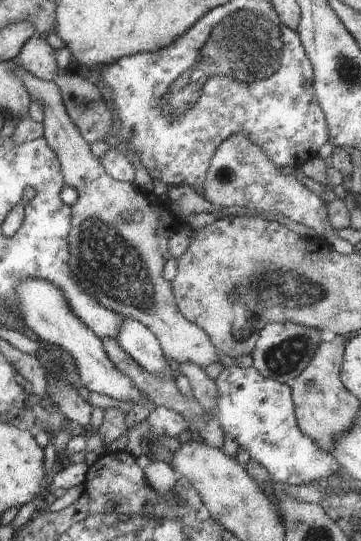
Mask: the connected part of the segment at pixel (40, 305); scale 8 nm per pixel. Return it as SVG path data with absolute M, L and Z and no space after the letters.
M34 278L25 279L17 287L17 296L25 325L39 337L43 344L54 343L72 355L84 387L91 392L96 391L96 393L108 395L112 399L131 403L132 407L144 405L150 411L158 407L146 392L136 387L128 374L122 373L122 370L119 370L110 361L108 354L104 351L102 339L96 336L82 320L73 315L64 293L55 288L53 283Z

